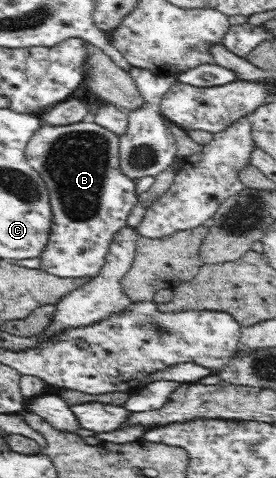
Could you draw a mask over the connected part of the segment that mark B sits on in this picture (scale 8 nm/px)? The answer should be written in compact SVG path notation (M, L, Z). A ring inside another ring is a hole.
M90 118L67 125L42 124L25 151L29 165L44 178L52 203L52 230L40 254L41 269L60 278L94 278L106 262L111 240L127 224L128 215L139 202L134 180L119 169L119 136Z

